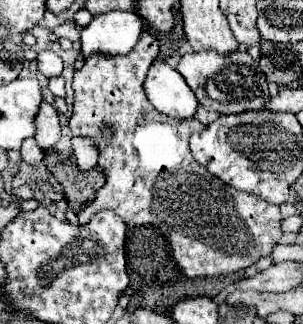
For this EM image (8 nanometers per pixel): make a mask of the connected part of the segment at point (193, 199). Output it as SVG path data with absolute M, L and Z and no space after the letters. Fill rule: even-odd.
M144 30L144 38L126 54L108 58L108 54L92 54L74 74L72 90L74 90L74 110L70 118L70 130L72 136L92 138L100 150L98 154L98 168L106 174L106 184L96 192L96 200L86 206L78 218L80 224L86 224L98 210L114 210L128 226L126 234L126 262L128 262L128 276L130 286L126 288L126 294L134 298L134 306L150 306L160 308L160 300L172 300L178 296L186 296L190 290L188 278L200 278L200 276L222 276L232 274L250 268L260 258L268 256L272 248L278 244L282 232L280 232L280 208L276 204L270 204L258 196L240 192L224 182L220 182L216 176L212 176L204 166L194 162L192 152L188 148L188 138L194 132L200 132L204 128L202 122L196 118L178 120L170 118L166 114L160 114L146 98L144 94L144 80L150 64L158 56L158 40ZM110 124L116 132L110 142L102 140L100 126ZM172 250L174 262L166 262L166 254Z

